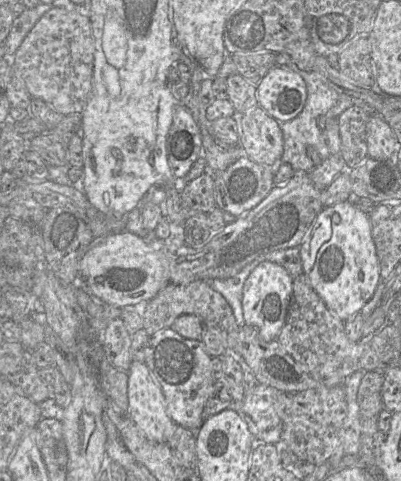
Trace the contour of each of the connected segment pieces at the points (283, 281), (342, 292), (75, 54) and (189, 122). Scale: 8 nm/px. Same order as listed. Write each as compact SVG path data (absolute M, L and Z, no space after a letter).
M273 262L259 263L246 279L242 295L242 311L245 324L253 327L265 342L277 340L285 324L293 289L293 277Z
M352 200L323 207L311 228L305 234L299 246L299 251L303 274L306 275L309 284L327 308L342 321L361 311L363 306L372 298L382 280L369 215L357 208Z
M52 7L40 17L9 60L19 70L32 98L45 101L64 116L80 116L91 93L94 52L90 19Z
M182 104L174 110L166 150L175 179L184 179L203 151L200 130L191 112Z

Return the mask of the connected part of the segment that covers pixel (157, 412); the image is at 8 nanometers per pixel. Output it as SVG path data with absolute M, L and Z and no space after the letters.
M132 362L127 373L127 416L148 440L166 443L176 424L167 413L166 400L157 380L145 363Z

